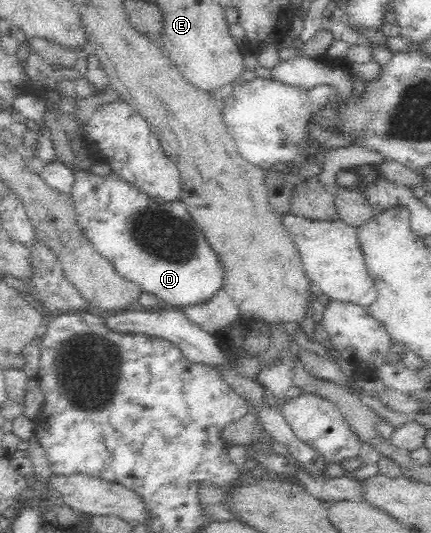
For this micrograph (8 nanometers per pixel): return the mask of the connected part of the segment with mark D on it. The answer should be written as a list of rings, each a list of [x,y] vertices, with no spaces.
[[[89,169],[73,170],[75,182],[70,194],[79,213],[79,223],[90,233],[90,240],[98,248],[98,252],[112,262],[120,276],[134,280],[142,286],[144,292],[155,295],[162,303],[176,305],[180,309],[210,304],[217,299],[219,291],[224,289],[226,283],[226,268],[192,219],[186,204],[179,199],[170,203],[148,199],[111,172],[99,174],[92,173]]]

